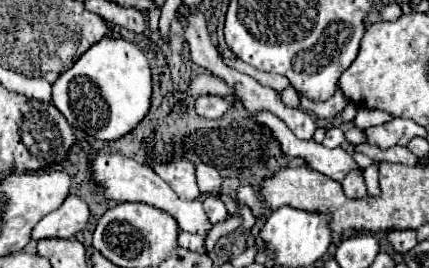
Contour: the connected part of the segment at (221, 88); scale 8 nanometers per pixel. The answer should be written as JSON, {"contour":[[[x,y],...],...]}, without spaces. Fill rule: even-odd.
{"contour":[[[205,72],[205,74],[201,74],[199,78],[195,78],[195,80],[191,82],[189,94],[195,96],[195,98],[197,98],[197,96],[203,96],[203,94],[215,94],[215,96],[227,98],[227,96],[235,96],[235,90],[231,90],[221,78],[211,76],[209,72]]]}

